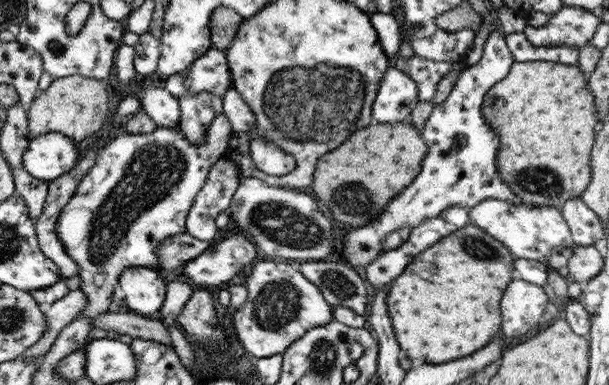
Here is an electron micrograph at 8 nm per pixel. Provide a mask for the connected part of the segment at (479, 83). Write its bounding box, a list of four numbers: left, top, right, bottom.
[339,31,526,273]

